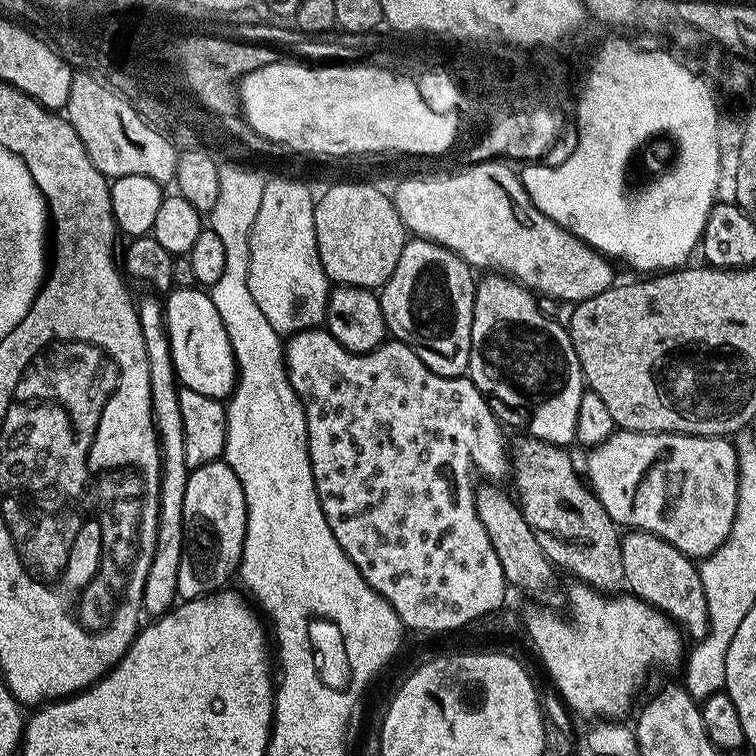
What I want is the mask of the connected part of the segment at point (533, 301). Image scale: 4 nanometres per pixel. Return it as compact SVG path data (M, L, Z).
M488 274L485 280L481 279L476 286L476 297L474 298L474 318L472 319L472 349L470 350L470 362L466 373L467 379L471 380L473 386L488 399L493 414L501 425L512 428L521 428L521 433L527 434L533 440L545 440L547 444L559 444L568 446L575 441L576 427L578 426L578 406L582 402L586 391L584 383L584 372L578 362L578 354L572 345L572 339L567 327L559 319L552 319L542 312L537 297L523 284L517 284L515 280L504 274Z

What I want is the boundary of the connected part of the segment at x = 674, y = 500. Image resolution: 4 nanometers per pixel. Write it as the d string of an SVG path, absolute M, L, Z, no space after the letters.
M616 430L591 449L587 455L587 483L602 502L606 514L610 514L612 521L621 529L639 530L660 536L663 540L670 542L675 548L682 550L687 556L693 558L708 556L714 550L718 550L718 546L722 546L726 542L726 538L734 526L734 514L738 506L738 458L736 457L736 445L731 439L723 436L686 436L683 432L625 432Z

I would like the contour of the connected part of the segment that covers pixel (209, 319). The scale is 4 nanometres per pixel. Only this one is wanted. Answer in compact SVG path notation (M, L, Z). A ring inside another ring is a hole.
M200 286L173 287L167 293L163 305L177 381L185 388L198 390L198 394L213 396L215 400L223 401L231 397L238 379L236 359L226 334L226 326L218 309L214 307L211 295Z

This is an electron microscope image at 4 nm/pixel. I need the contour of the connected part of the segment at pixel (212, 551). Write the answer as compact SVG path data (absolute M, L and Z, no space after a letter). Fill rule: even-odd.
M223 459L212 460L191 469L186 482L186 498L182 501L182 522L184 523L184 549L182 562L178 566L177 597L181 601L198 600L211 596L217 590L223 589L224 584L240 567L240 555L244 549L246 534L246 518L248 507L242 490L242 482L238 482L238 474Z

